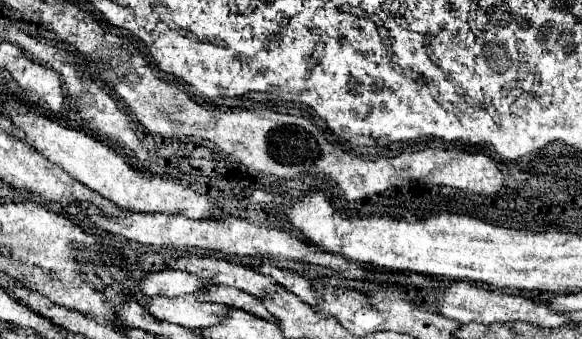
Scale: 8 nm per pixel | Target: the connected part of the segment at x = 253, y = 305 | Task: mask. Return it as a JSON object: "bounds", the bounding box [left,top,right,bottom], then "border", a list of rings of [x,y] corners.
{"bounds":[200,286,274,320],"border":[[[210,286],[204,294],[200,294],[200,300],[228,304],[232,308],[242,308],[254,316],[264,318],[264,320],[274,320],[274,316],[264,308],[264,304],[258,298],[254,298],[242,290],[230,288],[230,286]]]}

